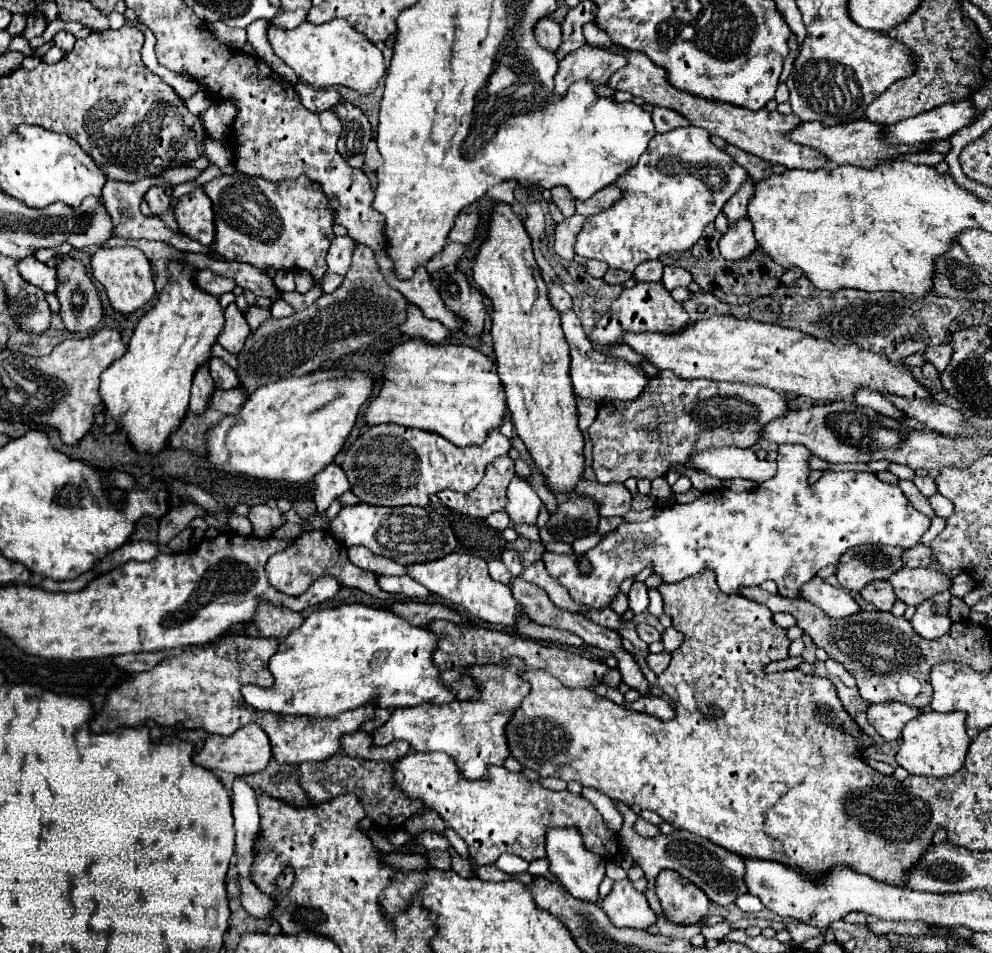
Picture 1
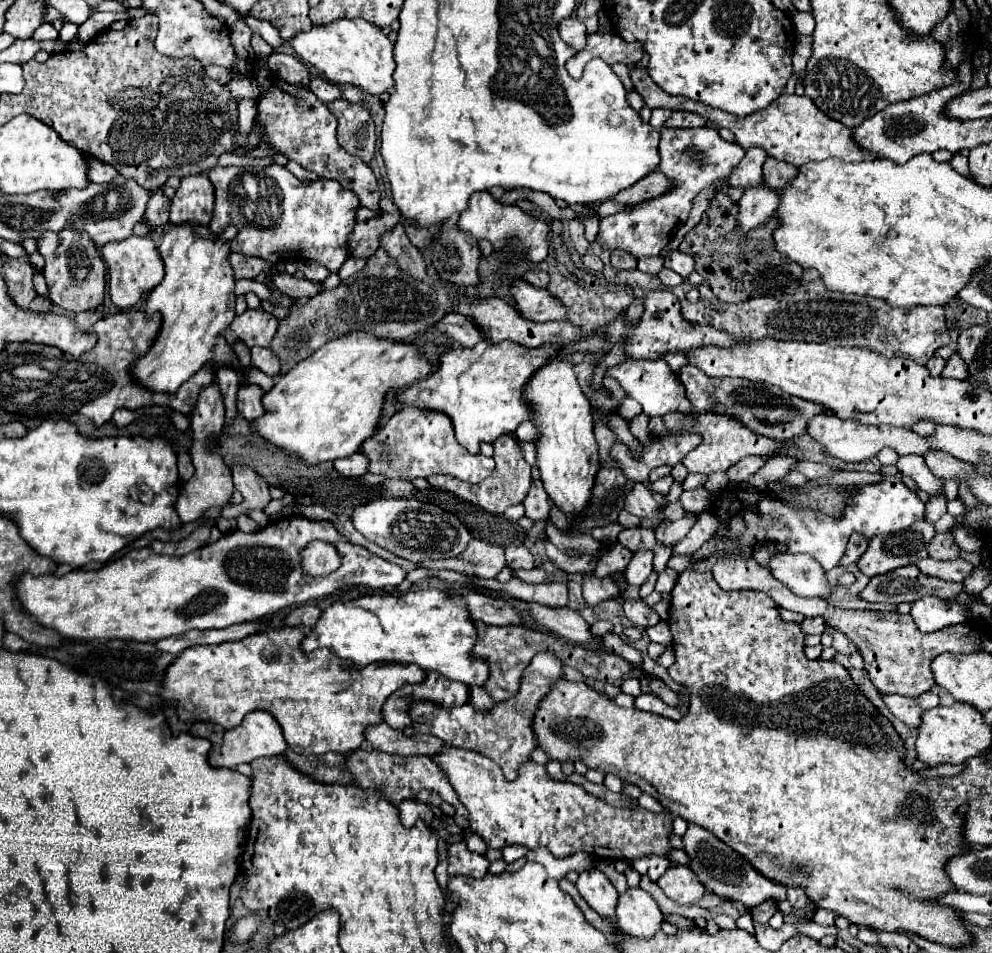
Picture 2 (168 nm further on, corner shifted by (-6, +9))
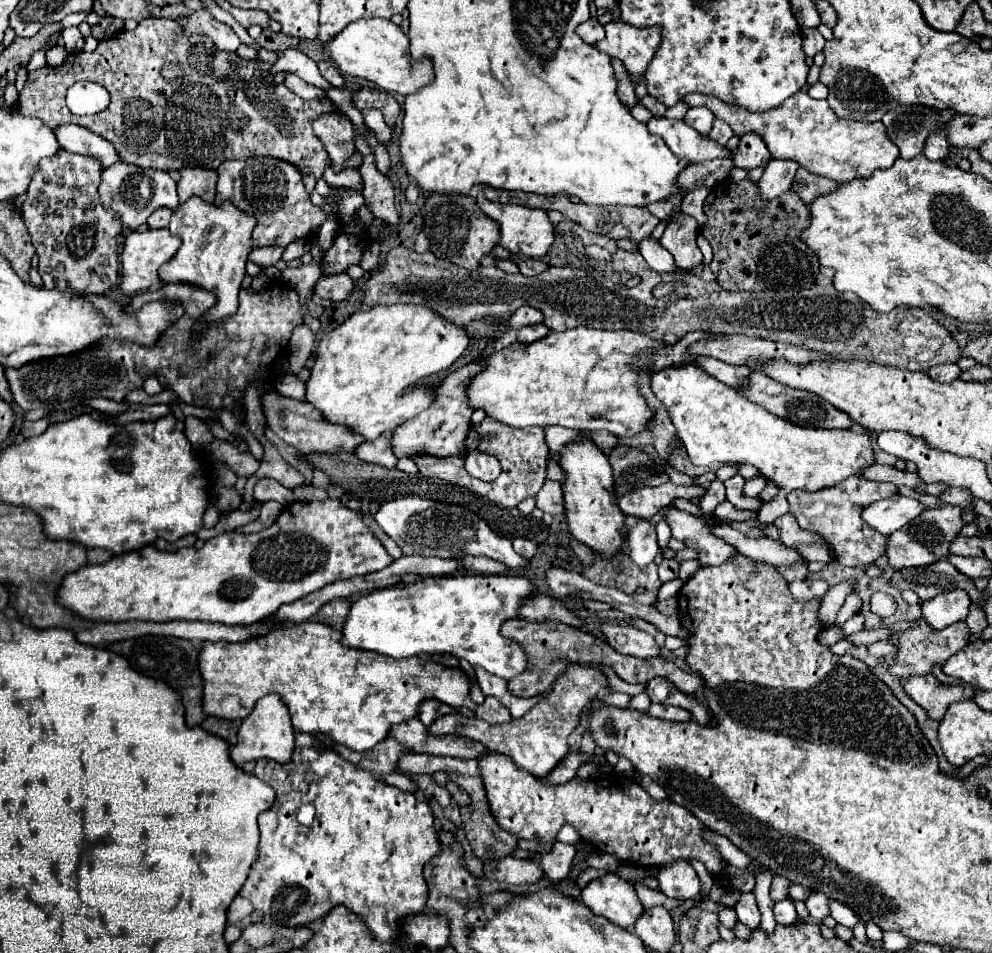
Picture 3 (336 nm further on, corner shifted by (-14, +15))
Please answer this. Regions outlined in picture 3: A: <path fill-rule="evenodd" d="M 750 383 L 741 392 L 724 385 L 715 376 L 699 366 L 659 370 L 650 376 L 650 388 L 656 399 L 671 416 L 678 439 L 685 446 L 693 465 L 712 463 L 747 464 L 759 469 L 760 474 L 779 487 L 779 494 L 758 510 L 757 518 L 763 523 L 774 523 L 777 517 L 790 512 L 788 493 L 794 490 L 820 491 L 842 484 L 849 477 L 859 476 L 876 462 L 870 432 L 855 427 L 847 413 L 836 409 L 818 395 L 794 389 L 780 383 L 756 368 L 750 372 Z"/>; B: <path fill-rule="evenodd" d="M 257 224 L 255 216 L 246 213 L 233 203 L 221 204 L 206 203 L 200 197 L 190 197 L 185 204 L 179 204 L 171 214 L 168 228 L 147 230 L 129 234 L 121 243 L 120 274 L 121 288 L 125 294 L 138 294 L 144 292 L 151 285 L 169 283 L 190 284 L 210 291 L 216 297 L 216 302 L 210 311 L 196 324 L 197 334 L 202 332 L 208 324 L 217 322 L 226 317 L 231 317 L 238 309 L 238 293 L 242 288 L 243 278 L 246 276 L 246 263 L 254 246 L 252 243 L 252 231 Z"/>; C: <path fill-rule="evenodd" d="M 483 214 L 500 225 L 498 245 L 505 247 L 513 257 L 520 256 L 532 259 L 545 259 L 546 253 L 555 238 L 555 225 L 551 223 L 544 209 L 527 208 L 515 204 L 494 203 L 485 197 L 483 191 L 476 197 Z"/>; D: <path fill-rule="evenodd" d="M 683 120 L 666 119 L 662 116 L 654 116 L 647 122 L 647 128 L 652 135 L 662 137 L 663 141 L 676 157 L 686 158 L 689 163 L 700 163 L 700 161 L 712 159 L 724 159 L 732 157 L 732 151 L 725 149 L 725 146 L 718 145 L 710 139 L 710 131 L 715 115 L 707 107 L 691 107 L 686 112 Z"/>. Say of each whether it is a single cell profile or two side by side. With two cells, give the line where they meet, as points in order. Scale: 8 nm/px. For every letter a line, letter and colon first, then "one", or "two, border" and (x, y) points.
A: two, border (739, 393), (760, 404), (775, 415), (781, 416), (800, 426), (829, 429), (854, 427)
B: two, border (168, 228), (178, 236), (181, 243), (173, 256), (158, 269), (157, 274), (161, 281)
C: one
D: two, border (682, 120), (701, 136), (709, 136)

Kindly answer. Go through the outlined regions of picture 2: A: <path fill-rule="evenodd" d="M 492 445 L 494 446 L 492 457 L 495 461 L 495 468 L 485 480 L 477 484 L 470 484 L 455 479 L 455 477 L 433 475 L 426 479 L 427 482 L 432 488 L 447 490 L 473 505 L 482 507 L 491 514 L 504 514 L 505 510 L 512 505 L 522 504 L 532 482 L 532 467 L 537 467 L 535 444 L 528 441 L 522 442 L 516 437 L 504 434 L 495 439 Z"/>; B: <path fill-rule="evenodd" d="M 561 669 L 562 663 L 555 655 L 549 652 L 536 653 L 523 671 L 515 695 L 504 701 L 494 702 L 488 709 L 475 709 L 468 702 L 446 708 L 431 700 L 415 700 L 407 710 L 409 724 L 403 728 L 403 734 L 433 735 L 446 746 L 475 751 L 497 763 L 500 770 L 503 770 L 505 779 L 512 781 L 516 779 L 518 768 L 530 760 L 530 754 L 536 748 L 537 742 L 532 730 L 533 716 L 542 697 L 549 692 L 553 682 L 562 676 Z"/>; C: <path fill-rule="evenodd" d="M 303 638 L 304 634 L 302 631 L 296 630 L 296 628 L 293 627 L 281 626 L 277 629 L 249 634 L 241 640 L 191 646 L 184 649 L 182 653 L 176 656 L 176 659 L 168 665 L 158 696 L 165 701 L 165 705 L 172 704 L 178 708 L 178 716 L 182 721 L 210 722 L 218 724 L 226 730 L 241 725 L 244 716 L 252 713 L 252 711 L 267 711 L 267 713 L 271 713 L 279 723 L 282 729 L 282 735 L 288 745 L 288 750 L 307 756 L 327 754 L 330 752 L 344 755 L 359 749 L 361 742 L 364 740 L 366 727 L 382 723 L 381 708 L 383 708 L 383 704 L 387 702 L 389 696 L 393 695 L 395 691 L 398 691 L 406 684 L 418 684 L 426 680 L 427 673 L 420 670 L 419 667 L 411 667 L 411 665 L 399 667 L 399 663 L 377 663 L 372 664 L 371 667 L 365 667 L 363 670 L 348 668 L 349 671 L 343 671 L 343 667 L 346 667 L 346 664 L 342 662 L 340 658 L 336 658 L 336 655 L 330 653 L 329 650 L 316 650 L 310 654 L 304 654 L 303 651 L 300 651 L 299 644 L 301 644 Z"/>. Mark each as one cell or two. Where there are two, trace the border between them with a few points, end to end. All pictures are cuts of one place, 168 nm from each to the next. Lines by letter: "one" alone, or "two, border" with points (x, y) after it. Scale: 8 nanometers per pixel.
A: two, border (518, 440), (517, 443), (523, 456), (532, 466)
B: one
C: one

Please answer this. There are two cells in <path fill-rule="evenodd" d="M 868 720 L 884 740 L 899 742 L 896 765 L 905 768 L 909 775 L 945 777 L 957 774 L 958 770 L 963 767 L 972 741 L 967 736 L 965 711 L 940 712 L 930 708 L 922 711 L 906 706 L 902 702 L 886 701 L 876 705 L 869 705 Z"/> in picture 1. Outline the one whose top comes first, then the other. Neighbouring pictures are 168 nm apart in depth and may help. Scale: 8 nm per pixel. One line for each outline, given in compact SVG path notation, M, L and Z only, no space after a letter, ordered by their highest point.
M886 701L876 705L869 705L868 722L878 731L886 741L900 741L902 729L922 713L922 710L906 706L902 702Z
M922 711L902 729L896 765L905 768L909 775L945 777L957 774L964 764L970 737L967 736L965 711Z

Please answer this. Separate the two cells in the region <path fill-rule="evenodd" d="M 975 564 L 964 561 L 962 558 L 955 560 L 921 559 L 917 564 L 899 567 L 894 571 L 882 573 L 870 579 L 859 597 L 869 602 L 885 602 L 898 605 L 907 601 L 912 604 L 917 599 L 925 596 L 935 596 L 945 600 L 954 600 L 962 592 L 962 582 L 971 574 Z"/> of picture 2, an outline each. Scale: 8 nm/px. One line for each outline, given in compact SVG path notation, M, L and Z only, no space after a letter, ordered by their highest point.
M962 558L955 560L921 559L916 566L922 575L928 575L938 579L953 582L963 582L971 574L975 564L964 561Z
M916 564L899 567L870 579L859 597L869 602L885 602L898 605L907 601L912 604L925 596L954 600L962 592L962 582L947 581L922 575Z

